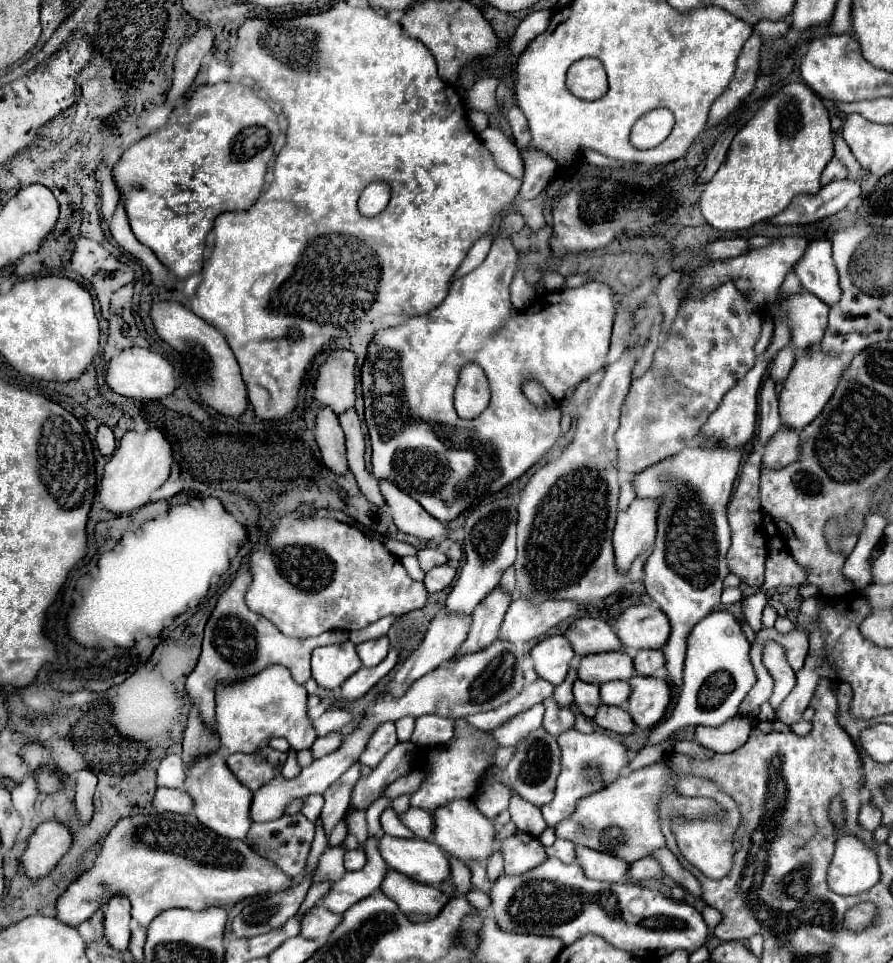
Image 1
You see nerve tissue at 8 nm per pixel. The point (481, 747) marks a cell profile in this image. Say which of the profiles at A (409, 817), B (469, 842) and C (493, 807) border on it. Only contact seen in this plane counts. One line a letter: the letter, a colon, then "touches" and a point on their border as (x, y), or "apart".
A: touches (421, 808)
B: touches (451, 801)
C: touches (476, 789)

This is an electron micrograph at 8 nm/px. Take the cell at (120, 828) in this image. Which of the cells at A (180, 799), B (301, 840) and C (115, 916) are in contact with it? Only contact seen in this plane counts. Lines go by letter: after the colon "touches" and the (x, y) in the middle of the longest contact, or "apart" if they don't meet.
A: touches (175, 813)
B: touches (267, 859)
C: touches (119, 895)

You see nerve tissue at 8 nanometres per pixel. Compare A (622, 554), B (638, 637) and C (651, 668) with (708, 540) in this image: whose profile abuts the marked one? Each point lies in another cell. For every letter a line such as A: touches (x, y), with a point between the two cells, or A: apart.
A: touches (655, 519)
B: touches (668, 621)
C: touches (664, 656)

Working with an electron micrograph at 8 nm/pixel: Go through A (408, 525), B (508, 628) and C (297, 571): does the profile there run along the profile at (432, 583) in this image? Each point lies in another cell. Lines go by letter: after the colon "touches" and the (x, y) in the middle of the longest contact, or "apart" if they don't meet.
A: apart
B: apart
C: touches (425, 588)

